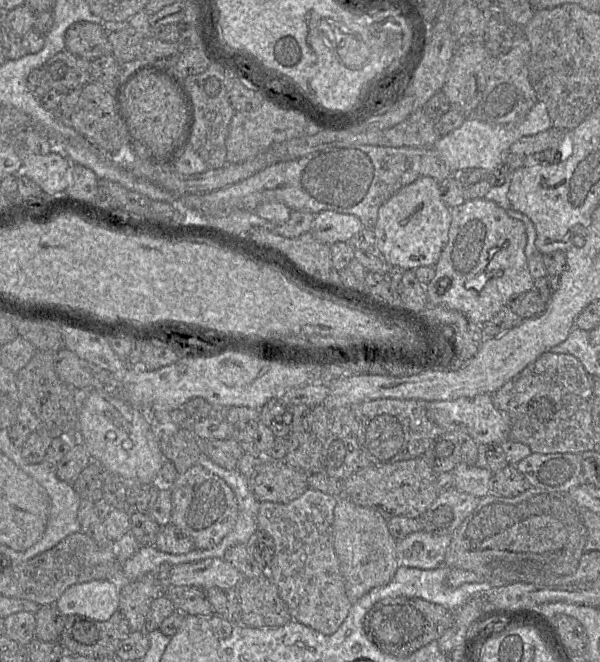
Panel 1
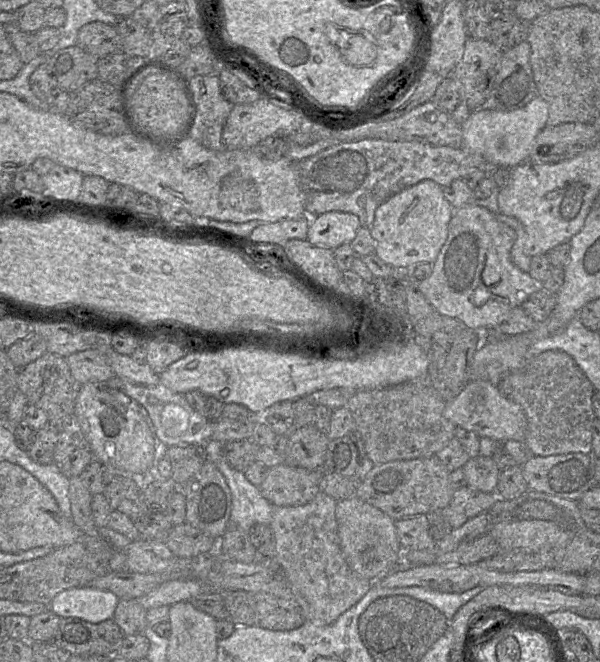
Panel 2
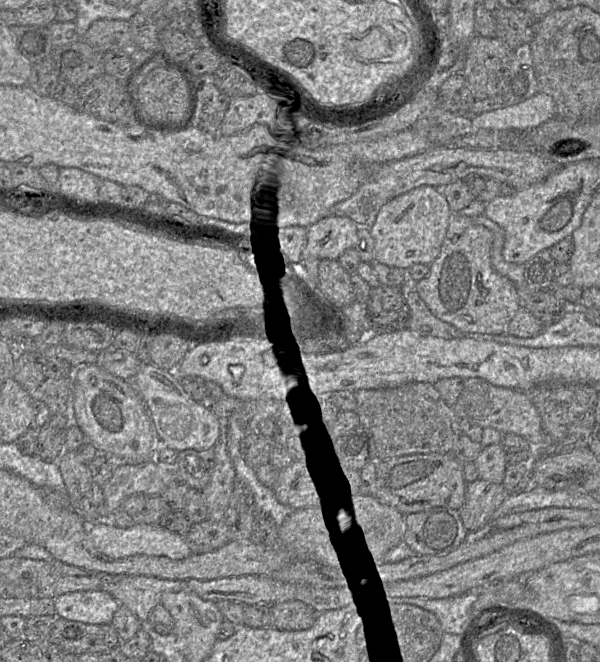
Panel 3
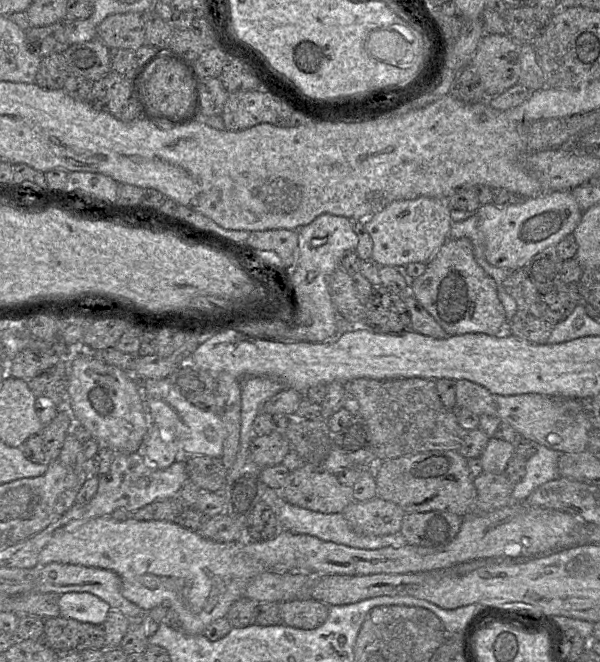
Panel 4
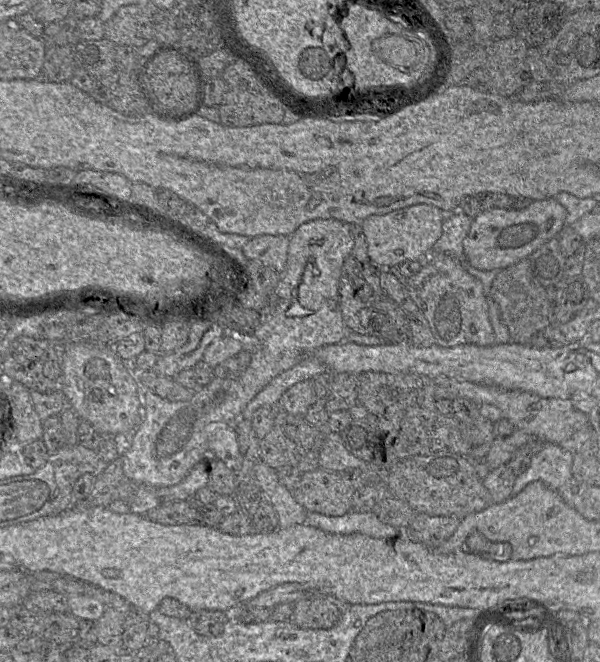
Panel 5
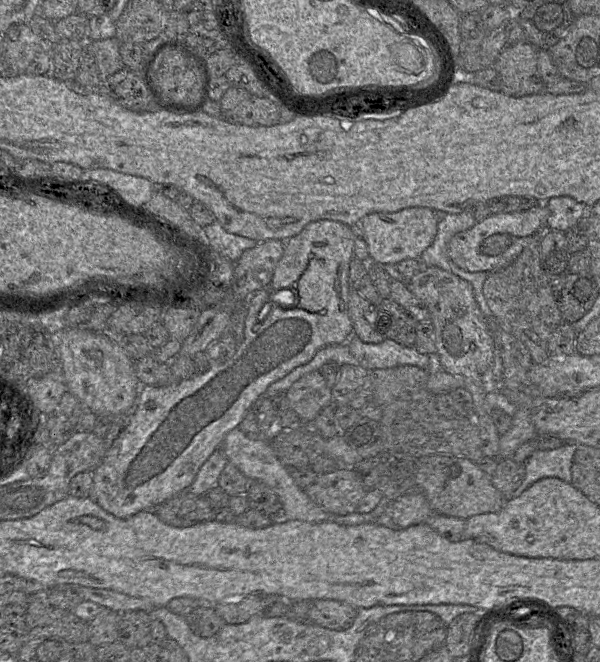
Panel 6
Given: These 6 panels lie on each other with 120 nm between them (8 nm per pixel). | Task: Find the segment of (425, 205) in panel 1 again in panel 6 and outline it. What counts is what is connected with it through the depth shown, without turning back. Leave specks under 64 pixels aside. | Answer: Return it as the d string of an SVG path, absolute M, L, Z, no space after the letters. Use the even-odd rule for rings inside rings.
M410 207L397 212L373 212L360 223L364 240L373 264L398 264L406 259L419 259L432 244L437 234L438 221L434 210L427 207Z

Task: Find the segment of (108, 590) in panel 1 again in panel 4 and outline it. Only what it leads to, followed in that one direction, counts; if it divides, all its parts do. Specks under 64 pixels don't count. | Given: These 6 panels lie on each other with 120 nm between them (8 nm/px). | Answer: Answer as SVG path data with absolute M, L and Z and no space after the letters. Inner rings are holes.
M69 592L59 595L60 616L82 623L103 625L111 610L104 600L90 593Z

